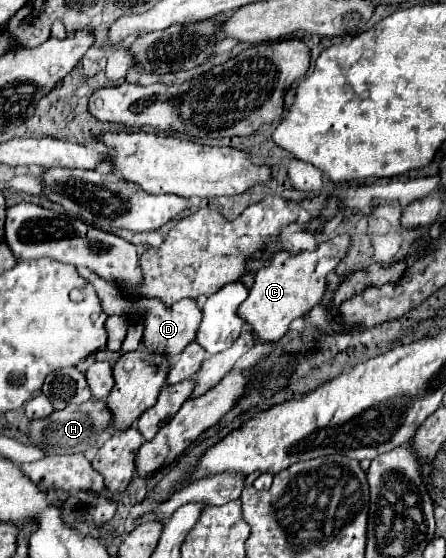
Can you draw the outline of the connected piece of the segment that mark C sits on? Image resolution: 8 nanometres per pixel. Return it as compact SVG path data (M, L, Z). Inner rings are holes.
M342 233L328 243L318 245L314 251L302 251L296 255L290 255L288 251L276 251L268 265L256 273L250 295L240 305L238 315L252 327L260 341L278 341L294 319L302 317L322 301L326 293L326 277L346 257L350 245L352 237Z

